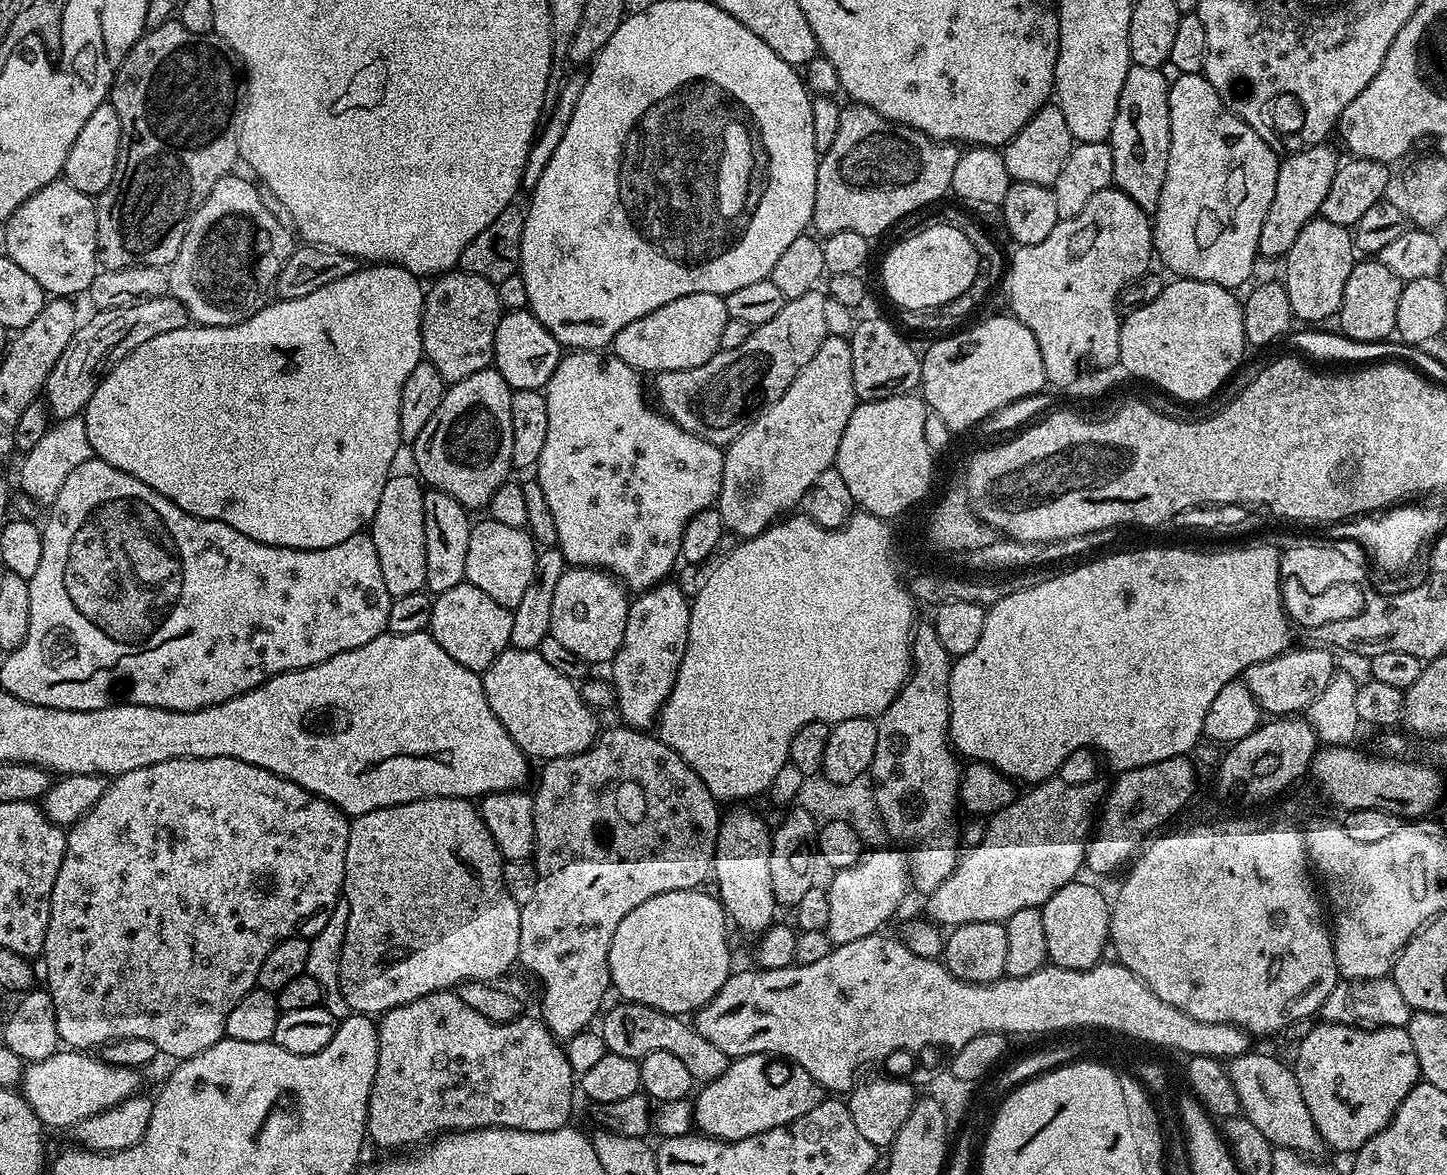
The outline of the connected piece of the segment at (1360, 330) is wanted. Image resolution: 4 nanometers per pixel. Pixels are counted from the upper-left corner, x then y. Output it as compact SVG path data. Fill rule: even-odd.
M1364 258L1353 263L1350 278L1346 278L1346 286L1342 290L1342 306L1338 313L1339 331L1350 339L1365 341L1387 341L1396 331L1398 318L1398 298L1402 294L1404 284L1394 274L1394 270L1386 270L1379 259Z

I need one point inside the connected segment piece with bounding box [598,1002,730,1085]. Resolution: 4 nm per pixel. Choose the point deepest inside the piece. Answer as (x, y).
(633, 1030)

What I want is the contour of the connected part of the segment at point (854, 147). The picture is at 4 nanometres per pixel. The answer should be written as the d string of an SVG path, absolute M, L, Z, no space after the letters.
M855 102L841 107L838 118L838 134L830 142L830 150L820 156L820 165L814 186L814 214L811 227L821 237L838 234L838 230L854 230L869 238L880 236L891 224L903 216L940 200L952 187L954 166L958 166L961 149L952 142L941 142L922 134L905 124L895 124L882 118L865 104Z

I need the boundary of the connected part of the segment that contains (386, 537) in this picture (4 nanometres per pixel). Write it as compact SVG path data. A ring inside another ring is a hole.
M389 475L386 486L382 486L382 498L378 498L378 510L370 525L370 535L374 550L378 550L378 566L382 566L382 582L394 598L402 594L414 594L425 591L426 582L426 518L424 517L425 485L415 475Z

